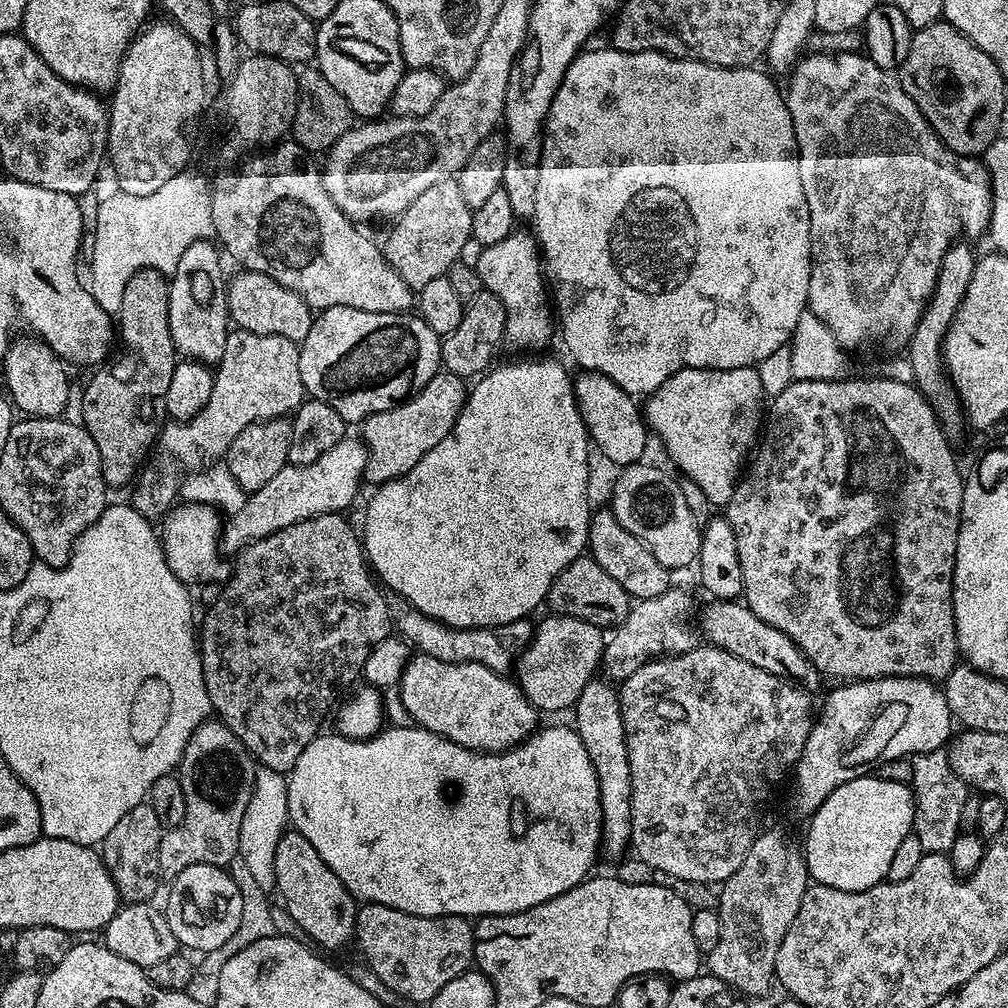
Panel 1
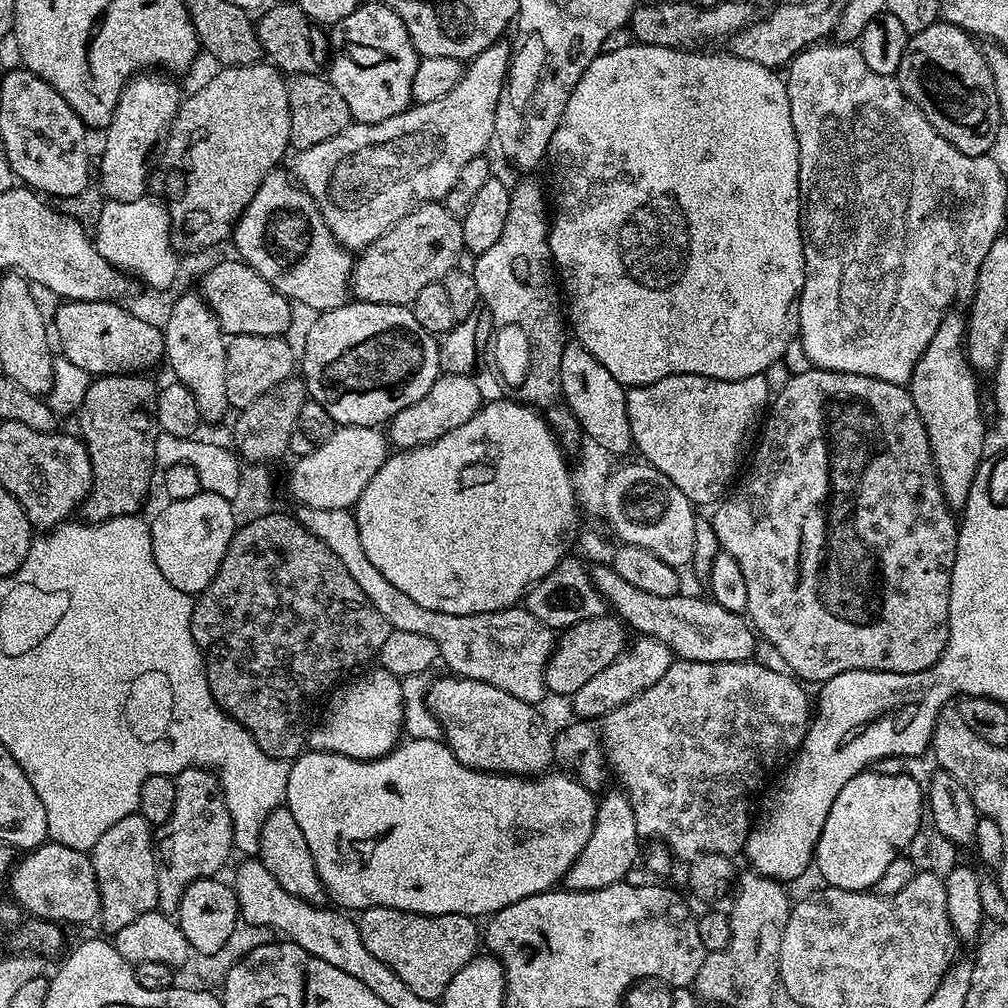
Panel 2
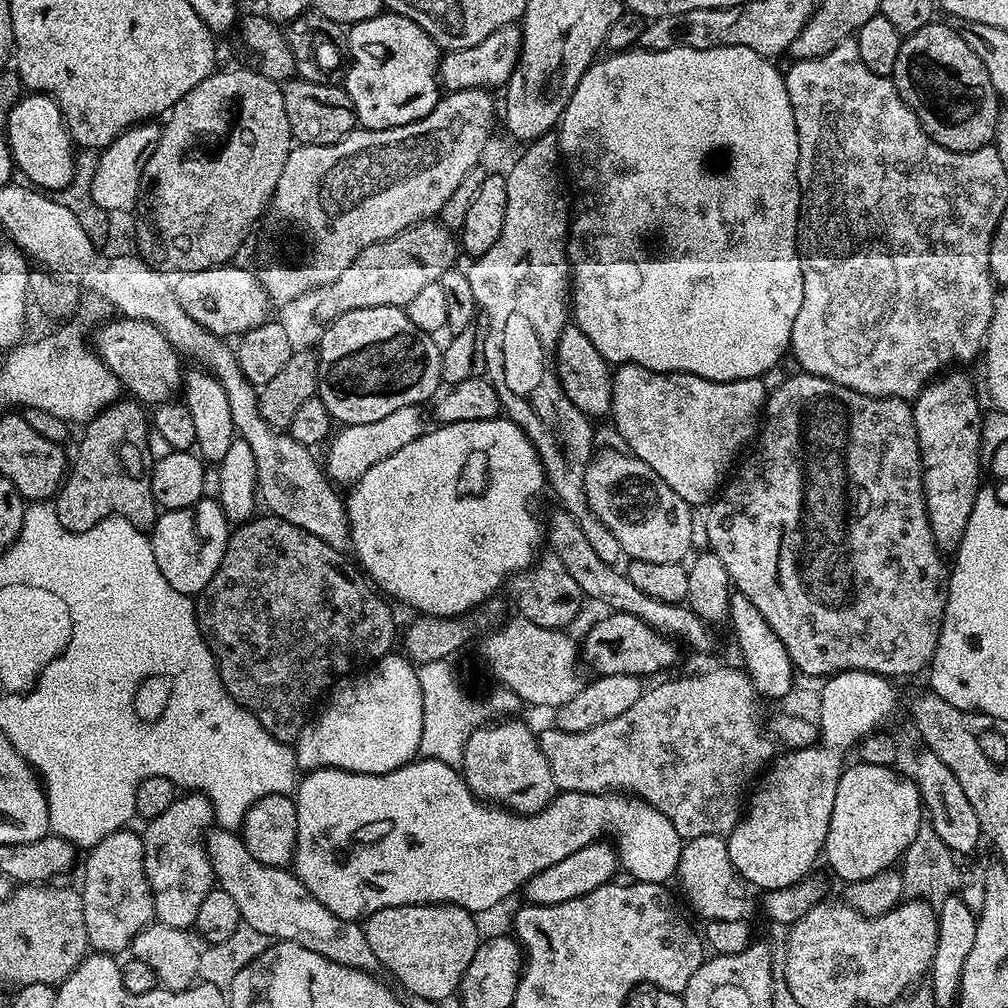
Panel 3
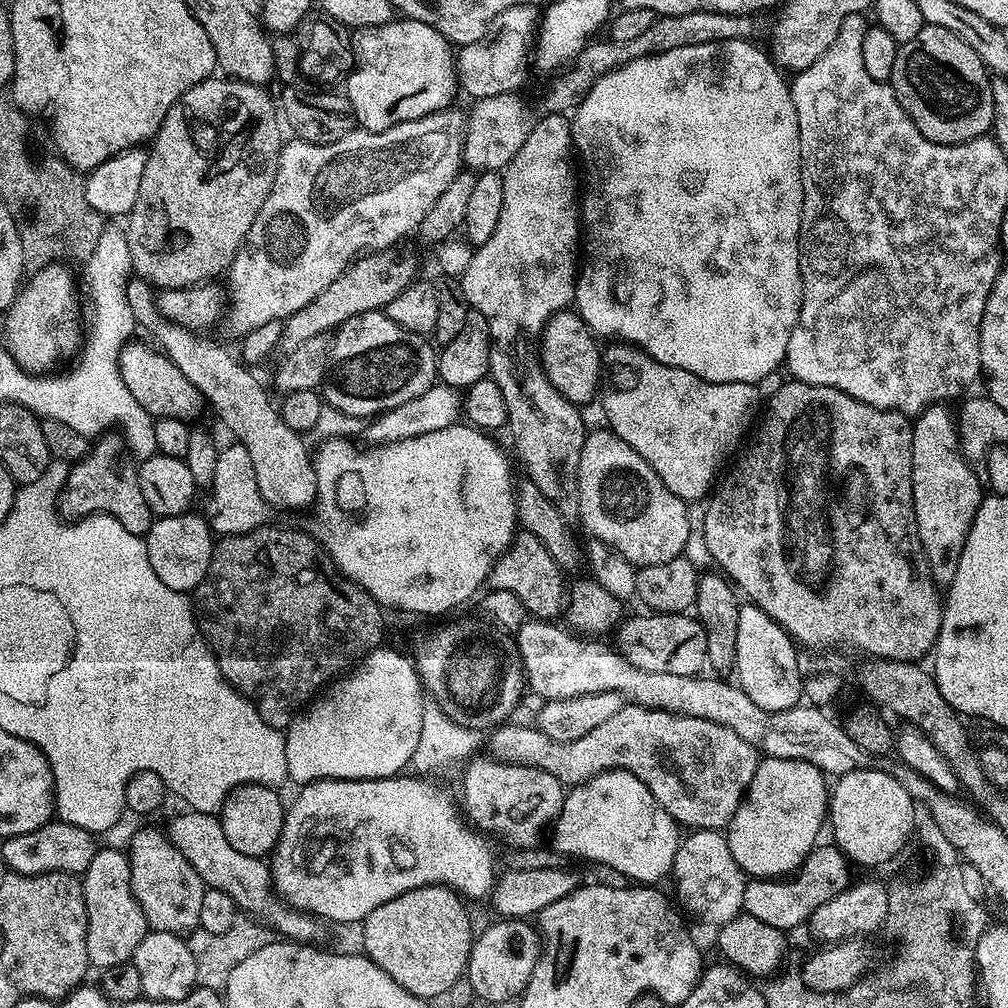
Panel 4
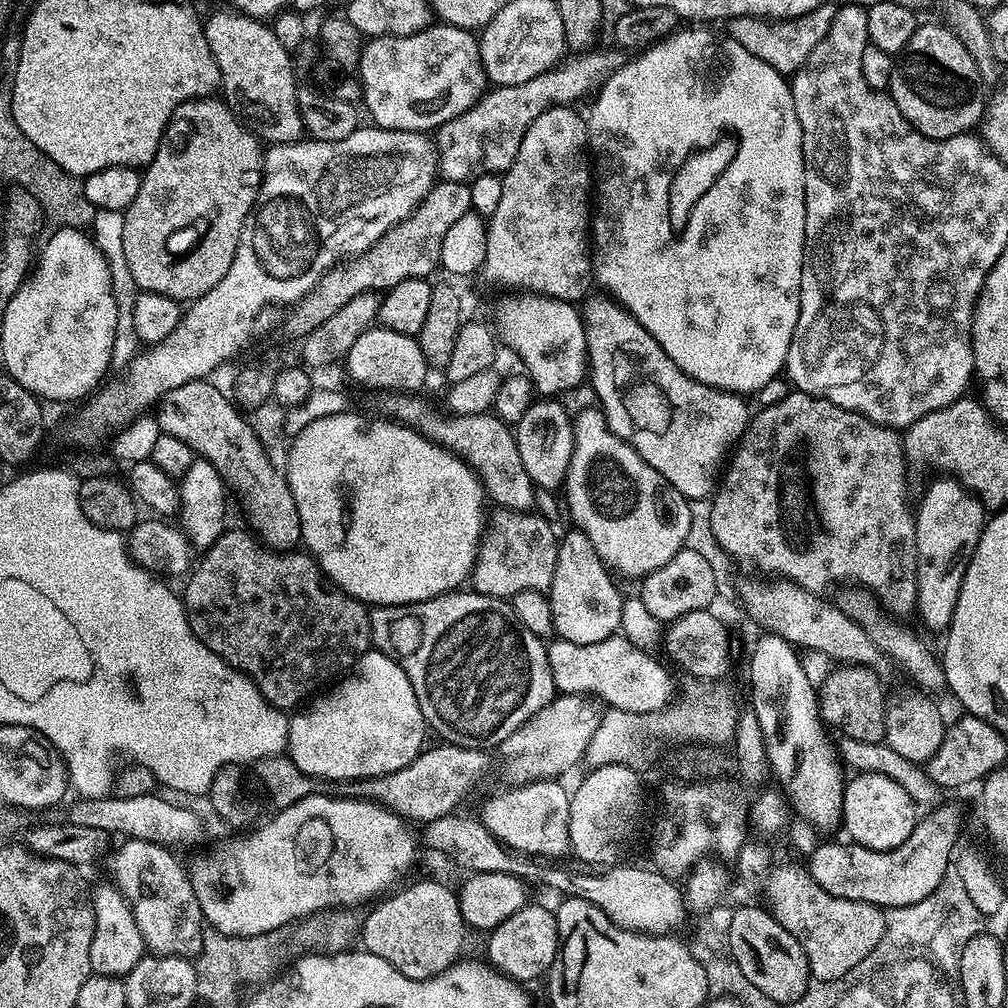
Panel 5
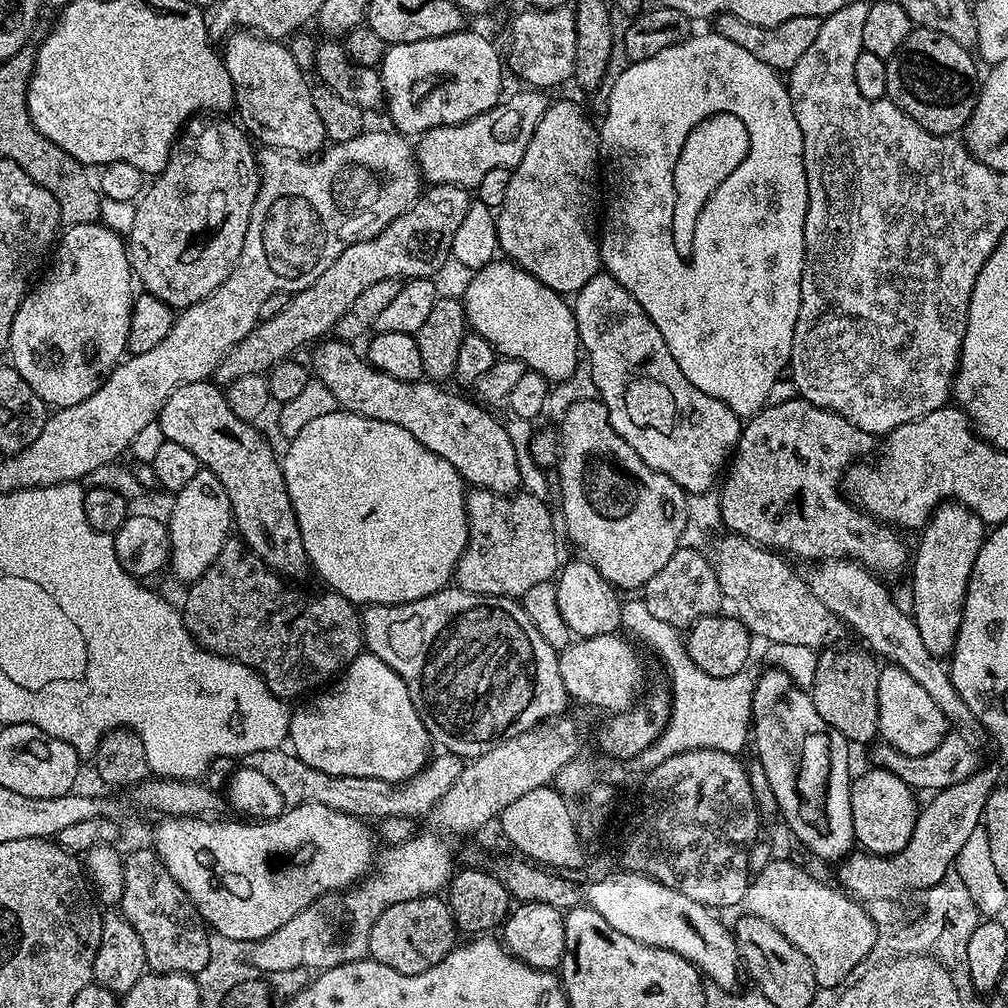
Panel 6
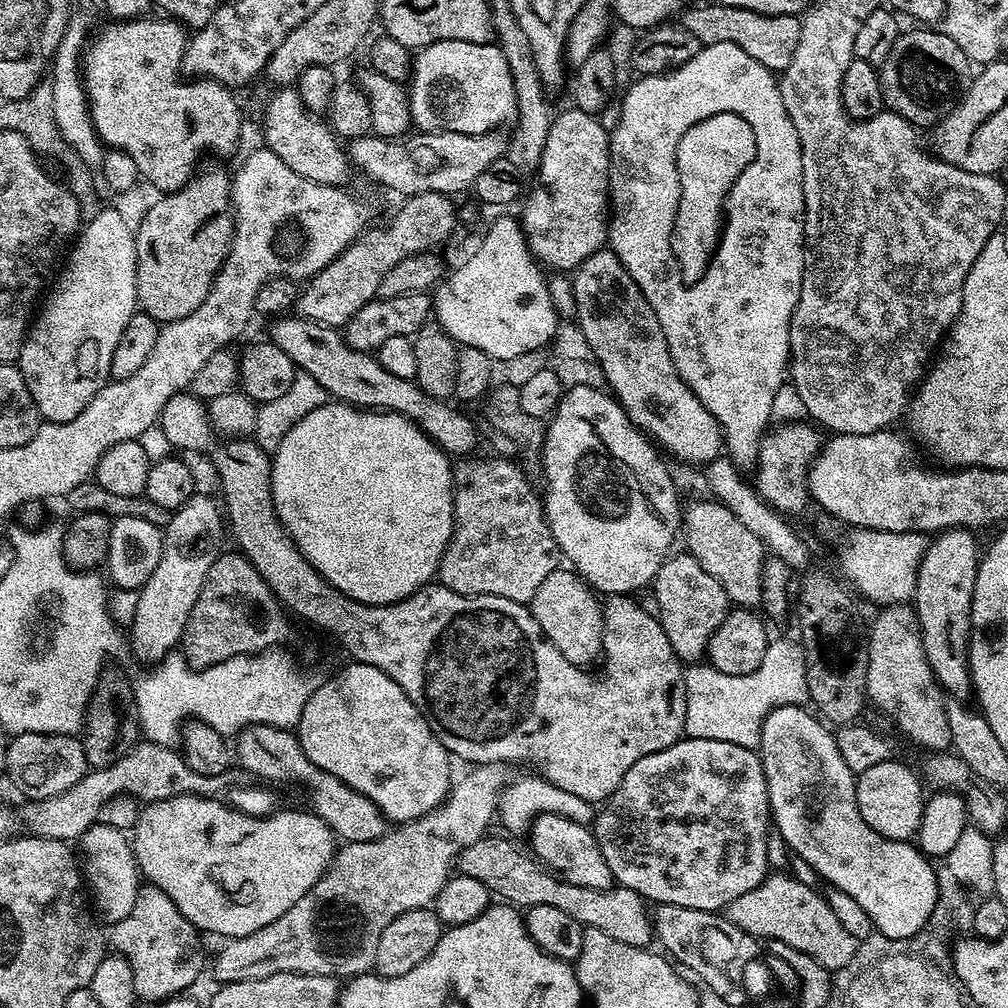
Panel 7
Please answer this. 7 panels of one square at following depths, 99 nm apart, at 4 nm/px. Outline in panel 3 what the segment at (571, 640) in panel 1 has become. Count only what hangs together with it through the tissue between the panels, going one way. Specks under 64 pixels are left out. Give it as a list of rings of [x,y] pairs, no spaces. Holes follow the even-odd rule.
[[[625,612],[605,615],[582,638],[583,663],[588,663],[596,676],[626,674],[647,678],[654,675],[659,668],[674,667],[680,651],[681,645],[672,637],[662,635],[658,630],[646,626],[642,618],[634,618],[634,614]]]

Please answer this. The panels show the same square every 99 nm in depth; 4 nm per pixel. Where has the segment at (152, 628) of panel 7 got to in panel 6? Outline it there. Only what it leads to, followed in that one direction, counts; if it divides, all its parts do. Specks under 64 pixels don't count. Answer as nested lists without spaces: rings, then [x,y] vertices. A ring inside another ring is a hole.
[[[201,467],[198,474],[194,474],[194,478],[190,478],[190,482],[186,482],[186,486],[182,486],[182,490],[175,493],[172,504],[172,513],[166,516],[168,525],[168,537],[170,538],[170,569],[180,580],[191,582],[202,575],[210,566],[210,562],[214,562],[214,558],[218,558],[218,554],[222,550],[222,546],[230,539],[230,533],[233,531],[232,523],[232,507],[230,506],[230,498],[226,494],[226,489],[222,486],[222,482],[218,482],[218,478],[209,468]]]

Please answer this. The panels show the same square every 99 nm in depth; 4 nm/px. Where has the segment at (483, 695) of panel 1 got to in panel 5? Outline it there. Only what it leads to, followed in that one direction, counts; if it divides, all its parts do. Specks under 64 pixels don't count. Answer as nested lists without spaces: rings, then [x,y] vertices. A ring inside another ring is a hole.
[[[549,778],[525,783],[524,788],[504,788],[484,804],[482,821],[507,849],[531,856],[556,858],[570,848],[570,792],[560,782]]]

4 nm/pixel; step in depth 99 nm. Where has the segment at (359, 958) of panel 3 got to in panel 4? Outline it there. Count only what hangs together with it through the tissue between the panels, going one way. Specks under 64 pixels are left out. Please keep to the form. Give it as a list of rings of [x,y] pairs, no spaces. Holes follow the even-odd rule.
[[[184,810],[181,816],[176,816],[169,822],[166,835],[173,846],[180,851],[182,858],[186,858],[186,862],[190,862],[194,870],[198,870],[205,885],[209,889],[229,896],[233,905],[239,911],[240,908],[244,911],[241,913],[251,914],[267,922],[278,932],[280,930],[288,935],[285,937],[291,941],[304,942],[310,938],[308,936],[312,932],[313,917],[291,906],[285,906],[277,899],[274,895],[274,878],[270,873],[269,865],[259,856],[241,854],[240,851],[234,850],[226,834],[222,834],[220,821],[213,813]]]

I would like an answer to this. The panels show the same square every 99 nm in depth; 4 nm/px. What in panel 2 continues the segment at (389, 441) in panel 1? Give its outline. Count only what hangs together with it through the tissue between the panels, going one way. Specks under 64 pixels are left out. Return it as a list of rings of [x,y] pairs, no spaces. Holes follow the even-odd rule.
[[[443,373],[414,402],[414,406],[406,406],[406,410],[398,410],[398,414],[386,425],[386,435],[391,447],[396,450],[407,450],[417,448],[423,444],[433,444],[442,434],[450,434],[450,430],[458,430],[458,426],[463,426],[470,422],[470,418],[479,416],[480,409],[485,403],[486,396],[480,393],[480,388],[476,385],[475,375],[463,376],[462,374]]]

